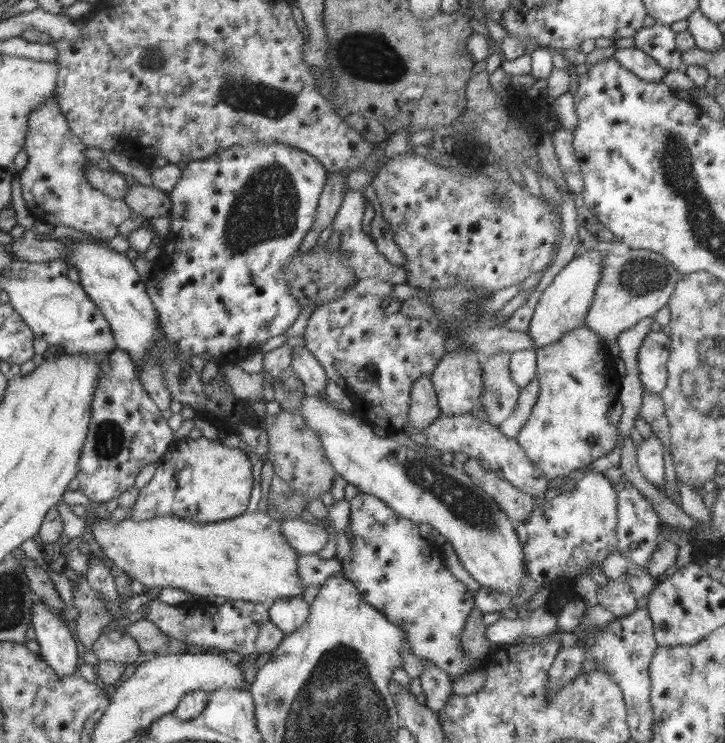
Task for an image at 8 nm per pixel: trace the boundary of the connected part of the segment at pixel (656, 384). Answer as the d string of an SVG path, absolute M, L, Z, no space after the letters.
M663 331L648 332L638 354L640 382L644 392L660 395L667 386L667 364L671 354L672 338Z

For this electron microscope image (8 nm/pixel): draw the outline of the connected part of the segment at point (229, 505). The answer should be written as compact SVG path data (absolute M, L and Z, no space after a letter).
M179 436L177 440L170 443L159 463L153 478L139 490L138 498L133 504L129 516L135 521L174 515L195 523L213 523L234 518L246 512L252 482L254 482L251 463L245 453L228 447L222 439L214 440L203 436L192 439L189 436Z

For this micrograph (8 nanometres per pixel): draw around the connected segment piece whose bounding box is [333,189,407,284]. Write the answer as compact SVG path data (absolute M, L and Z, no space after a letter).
M358 189L346 192L342 204L333 218L333 230L340 232L339 246L341 246L345 256L347 256L347 264L352 269L353 277L357 278L357 280L377 276L386 282L393 282L394 284L406 283L407 274L404 268L392 265L382 253L379 253L375 241L362 229L362 217L364 210L366 210L366 203L369 202L362 195L364 190Z

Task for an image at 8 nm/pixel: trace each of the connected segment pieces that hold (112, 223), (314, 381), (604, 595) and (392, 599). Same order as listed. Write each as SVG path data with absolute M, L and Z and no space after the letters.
M55 92L43 104L28 115L28 134L25 138L24 150L28 162L18 178L21 182L22 196L28 212L35 220L51 223L53 227L68 226L80 232L88 232L96 239L111 240L118 233L118 226L130 218L133 210L122 199L110 198L101 190L96 190L86 178L85 170L91 162L84 155L87 146L69 129L66 117L58 109Z
M304 346L292 348L291 369L307 389L324 393L327 384L325 370Z
M607 578L608 585L604 589L597 589L598 604L610 610L616 617L628 616L638 608L636 598L628 582L616 582Z
M359 492L350 501L349 517L352 520L354 548L341 565L343 575L356 587L362 600L385 614L391 622L402 624L409 650L447 672L450 680L482 668L482 660L475 663L469 659L461 643L462 631L475 605L475 598L464 583L446 569L442 550L420 535L419 525L396 514L385 502L370 494Z

